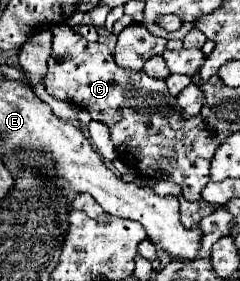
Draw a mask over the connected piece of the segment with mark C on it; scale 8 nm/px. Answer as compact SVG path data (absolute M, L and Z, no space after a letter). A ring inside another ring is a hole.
M67 25L51 27L53 31L53 53L49 57L49 71L45 75L45 89L61 101L69 101L79 109L87 109L95 121L101 121L109 127L111 141L117 147L119 159L131 167L137 175L149 179L165 179L173 181L183 189L183 197L187 201L199 201L203 187L209 183L209 165L215 155L215 149L221 145L221 139L215 135L205 135L207 125L201 115L187 119L181 115L177 99L167 91L163 79L153 79L143 71L131 71L119 67L113 59L113 53L103 43L91 43L79 33L75 33Z

